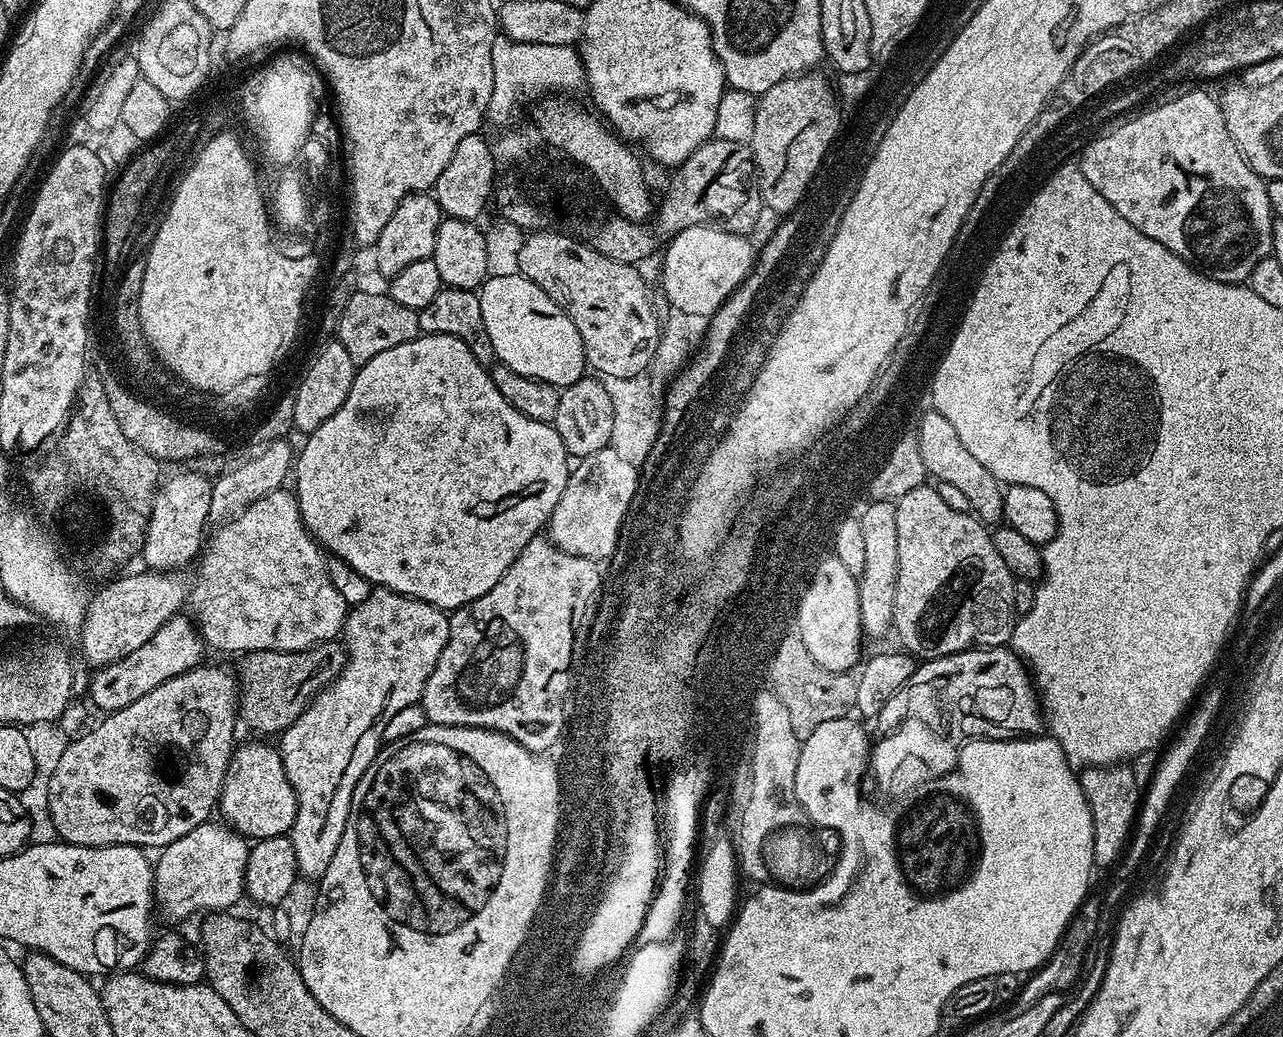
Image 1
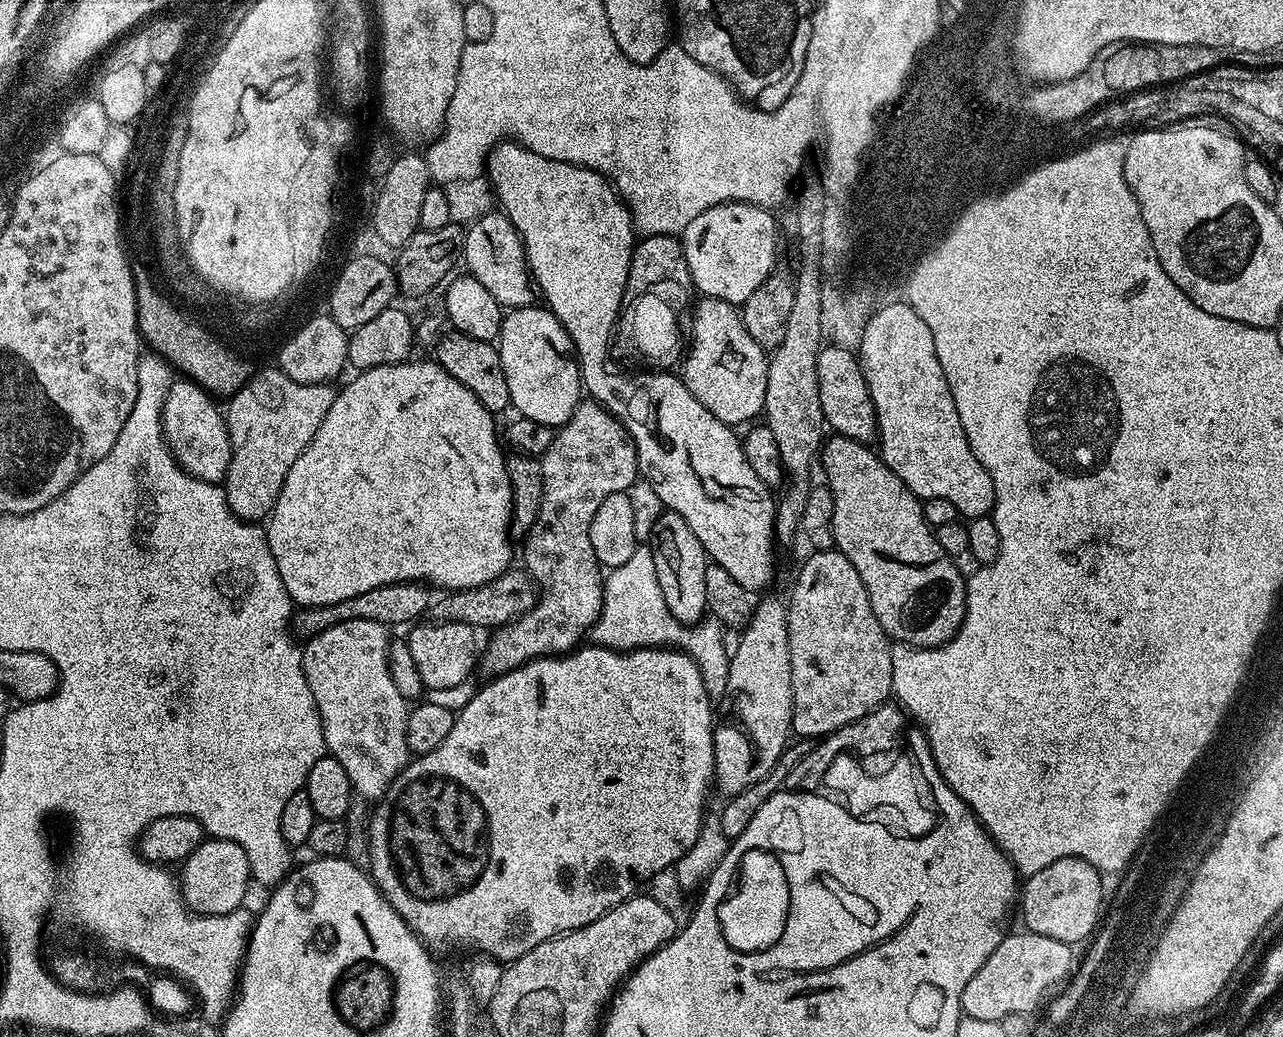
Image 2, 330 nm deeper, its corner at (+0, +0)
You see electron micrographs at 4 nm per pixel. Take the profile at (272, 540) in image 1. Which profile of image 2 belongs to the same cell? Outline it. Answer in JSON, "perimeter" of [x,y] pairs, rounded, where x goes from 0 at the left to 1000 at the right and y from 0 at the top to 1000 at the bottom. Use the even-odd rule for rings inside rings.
{"perimeter":[[[267,598],[239,618],[235,625],[237,653],[245,669],[249,695],[253,697],[253,720],[270,743],[278,769],[295,772],[302,757],[320,732],[316,716],[316,696],[320,686],[304,650],[302,641],[303,607],[291,598]]]}

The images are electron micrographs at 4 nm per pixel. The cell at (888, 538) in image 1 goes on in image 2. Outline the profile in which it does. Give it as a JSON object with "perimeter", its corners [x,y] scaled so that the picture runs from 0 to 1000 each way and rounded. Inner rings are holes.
{"perimeter":[[[651,530],[634,531],[634,536],[624,548],[620,555],[620,564],[617,567],[617,580],[613,580],[614,588],[614,626],[616,627],[616,654],[617,655],[617,705],[621,711],[636,710],[641,712],[648,710],[656,700],[678,689],[685,683],[695,671],[695,626],[694,615],[687,608],[684,596],[681,596],[681,588],[678,584],[678,577],[675,573],[675,565],[672,565],[672,557],[669,555],[669,550],[655,532]]]}

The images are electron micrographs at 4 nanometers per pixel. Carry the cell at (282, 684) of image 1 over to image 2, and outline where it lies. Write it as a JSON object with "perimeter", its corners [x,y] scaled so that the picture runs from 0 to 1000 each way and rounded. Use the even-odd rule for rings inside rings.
{"perimeter":[[[397,550],[385,557],[381,563],[376,563],[372,567],[367,567],[362,571],[349,571],[343,580],[334,585],[332,594],[334,599],[347,602],[348,600],[357,600],[366,602],[369,608],[374,606],[386,607],[408,594],[412,590],[419,578],[419,568],[415,560],[408,551]]]}

